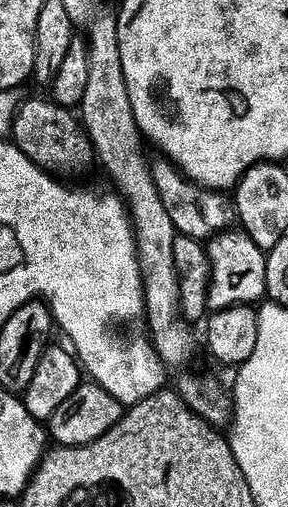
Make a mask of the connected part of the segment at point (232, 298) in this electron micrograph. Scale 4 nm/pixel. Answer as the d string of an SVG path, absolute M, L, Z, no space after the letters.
M230 229L208 240L207 250L211 261L209 282L209 311L222 311L232 307L251 307L260 304L267 296L266 252L251 241L240 229Z

